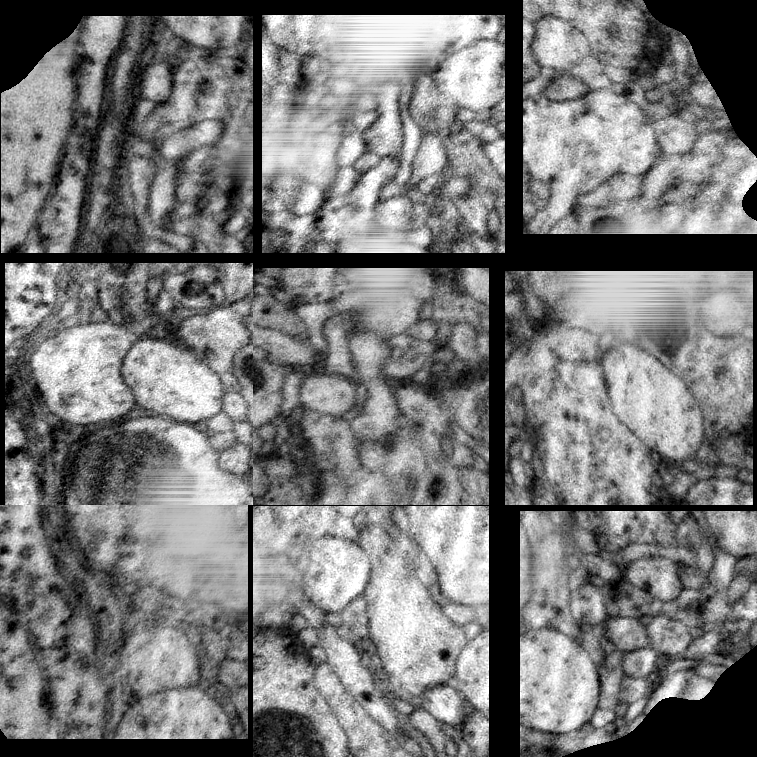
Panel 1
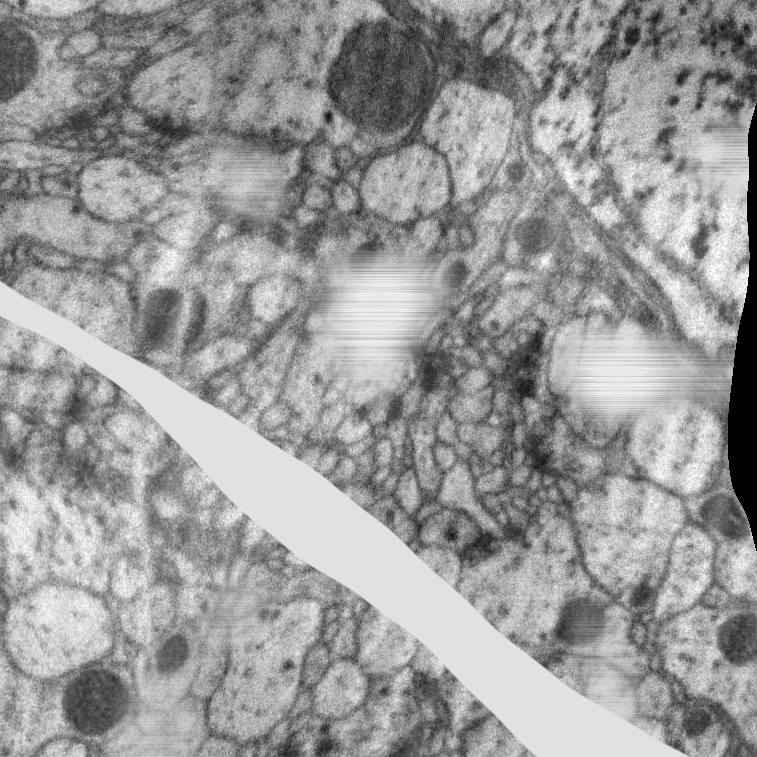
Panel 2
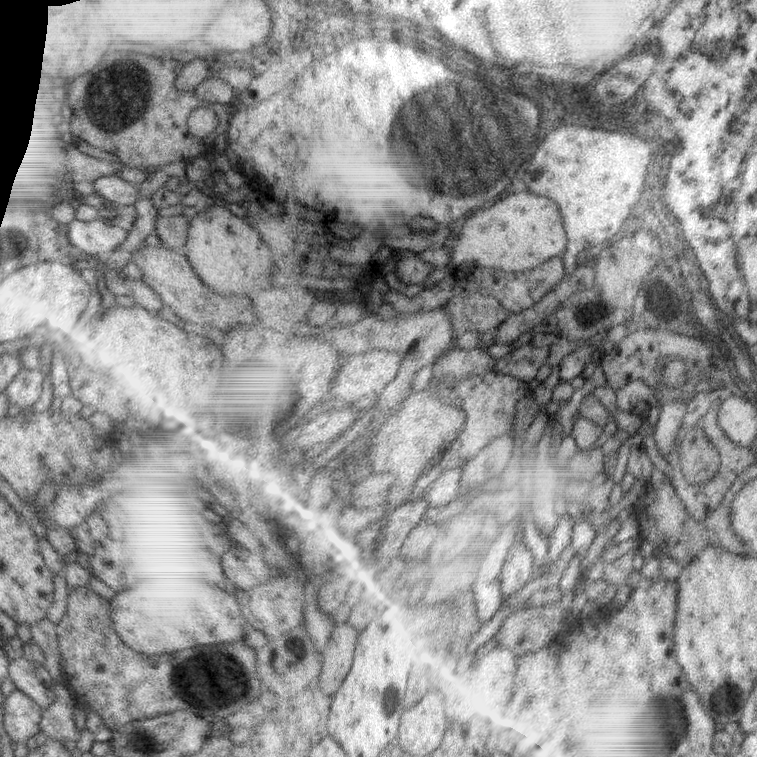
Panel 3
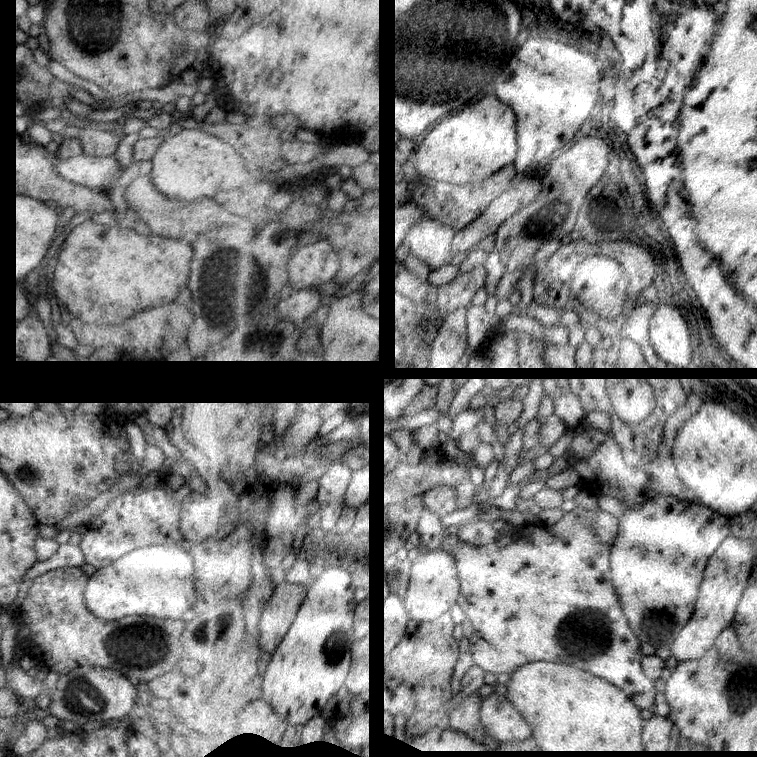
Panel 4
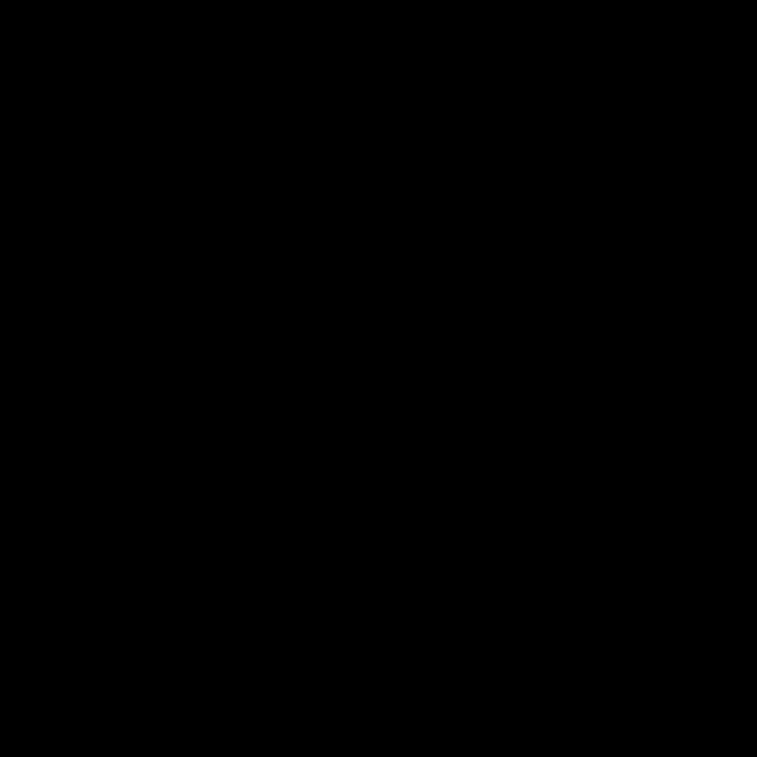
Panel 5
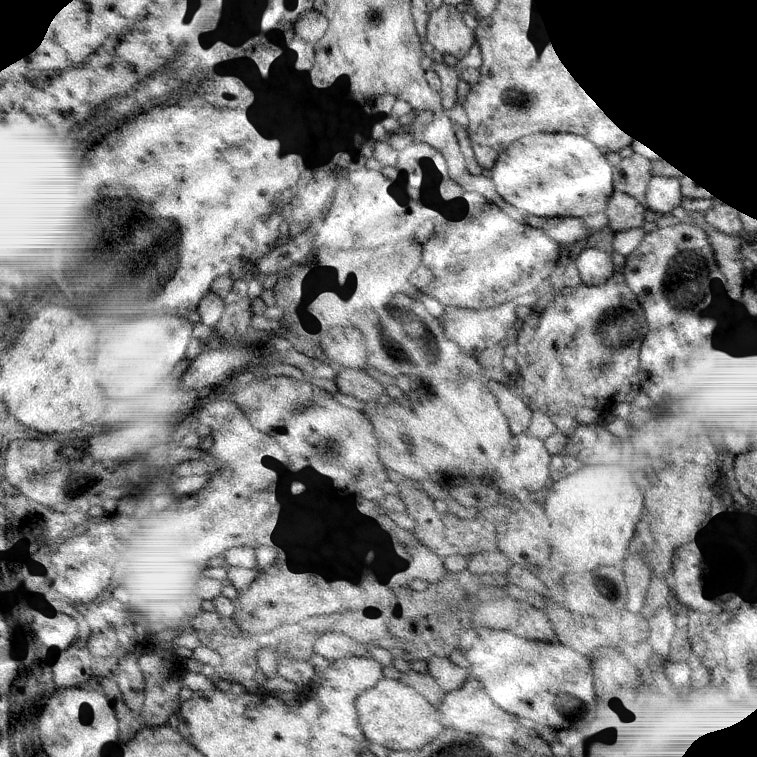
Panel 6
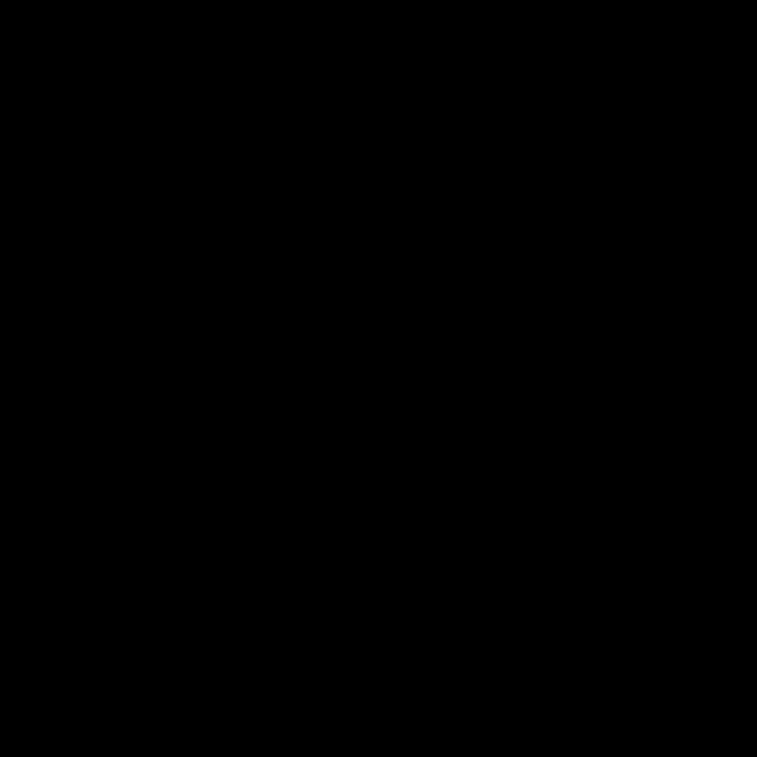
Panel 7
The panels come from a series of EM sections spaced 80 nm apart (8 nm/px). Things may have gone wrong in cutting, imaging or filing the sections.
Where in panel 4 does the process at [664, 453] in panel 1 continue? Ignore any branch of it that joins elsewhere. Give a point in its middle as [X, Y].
[156, 582]

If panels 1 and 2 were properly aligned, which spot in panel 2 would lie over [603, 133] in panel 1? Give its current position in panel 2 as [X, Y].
[258, 685]

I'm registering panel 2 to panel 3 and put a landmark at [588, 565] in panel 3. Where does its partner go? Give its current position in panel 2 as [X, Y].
[493, 488]

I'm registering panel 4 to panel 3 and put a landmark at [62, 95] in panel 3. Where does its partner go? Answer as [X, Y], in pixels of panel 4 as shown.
[38, 18]

